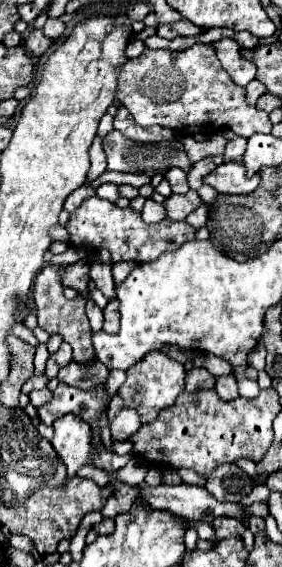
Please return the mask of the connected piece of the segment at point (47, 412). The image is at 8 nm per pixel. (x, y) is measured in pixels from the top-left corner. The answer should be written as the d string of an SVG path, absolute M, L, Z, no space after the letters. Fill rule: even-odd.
M59 385L53 391L53 399L47 405L37 407L37 415L45 425L53 425L55 419L59 419L67 413L81 415L93 427L93 443L95 443L95 447L99 447L101 439L99 439L97 417L103 411L107 411L103 407L103 397L105 397L105 387L81 391L81 389L75 389L69 385Z

